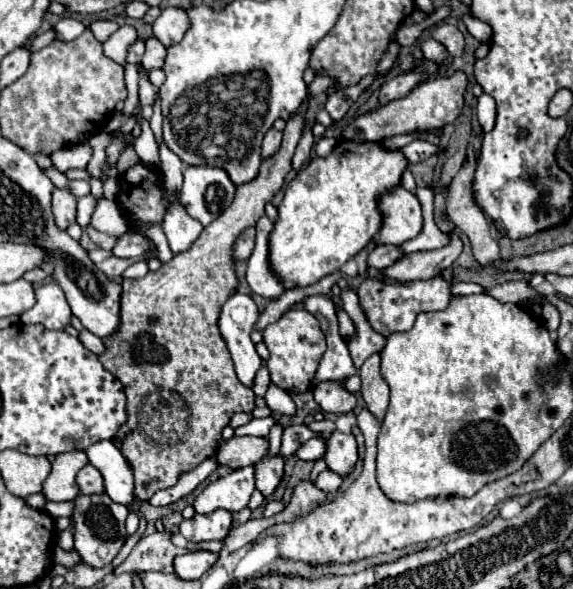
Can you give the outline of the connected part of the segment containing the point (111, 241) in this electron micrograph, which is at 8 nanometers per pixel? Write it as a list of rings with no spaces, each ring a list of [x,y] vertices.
[[[87,228],[87,232],[89,232],[89,238],[99,246],[99,248],[105,248],[105,250],[111,250],[111,246],[115,246],[115,242],[119,240],[117,236],[111,236],[111,234],[105,234],[105,232],[99,232],[99,230],[95,230],[95,228]]]

